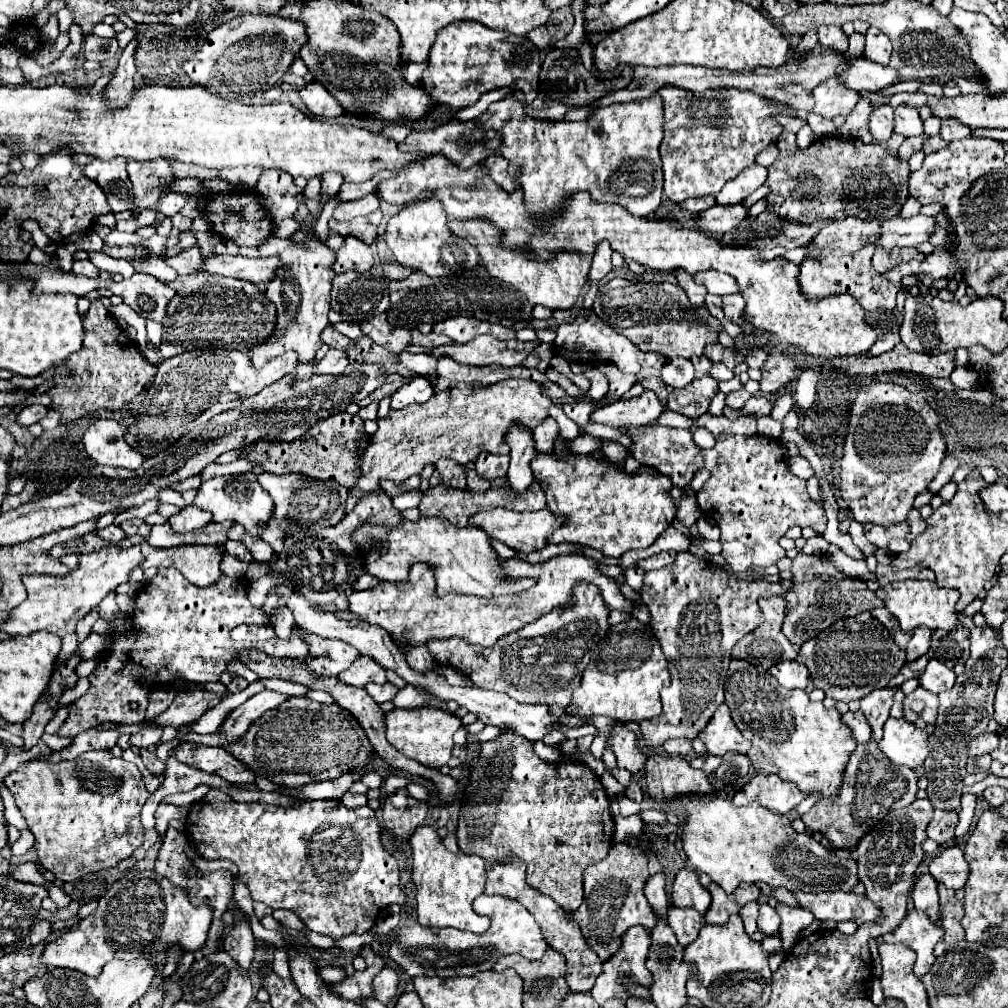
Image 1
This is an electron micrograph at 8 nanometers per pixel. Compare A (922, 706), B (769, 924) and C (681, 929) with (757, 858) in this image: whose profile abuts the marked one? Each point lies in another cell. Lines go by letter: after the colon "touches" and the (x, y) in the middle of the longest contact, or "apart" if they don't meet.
A: apart
B: apart
C: apart

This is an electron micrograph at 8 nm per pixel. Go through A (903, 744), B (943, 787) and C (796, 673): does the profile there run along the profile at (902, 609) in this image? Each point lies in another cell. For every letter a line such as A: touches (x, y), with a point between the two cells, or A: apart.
A: apart
B: touches (957, 617)
C: apart

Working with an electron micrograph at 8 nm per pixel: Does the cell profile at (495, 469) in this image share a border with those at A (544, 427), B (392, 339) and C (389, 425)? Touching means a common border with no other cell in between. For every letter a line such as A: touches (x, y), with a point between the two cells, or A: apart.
A: apart
B: apart
C: touches (491, 453)

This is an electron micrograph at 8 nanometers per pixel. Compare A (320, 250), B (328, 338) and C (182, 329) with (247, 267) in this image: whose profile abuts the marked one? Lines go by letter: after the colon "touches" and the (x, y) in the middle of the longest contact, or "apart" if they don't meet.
A: touches (276, 268)
B: apart
C: touches (228, 276)

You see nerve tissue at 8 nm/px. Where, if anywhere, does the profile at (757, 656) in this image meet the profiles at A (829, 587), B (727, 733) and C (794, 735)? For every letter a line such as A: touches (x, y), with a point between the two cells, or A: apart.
A: touches (783, 622)
B: apart
C: touches (750, 663)

